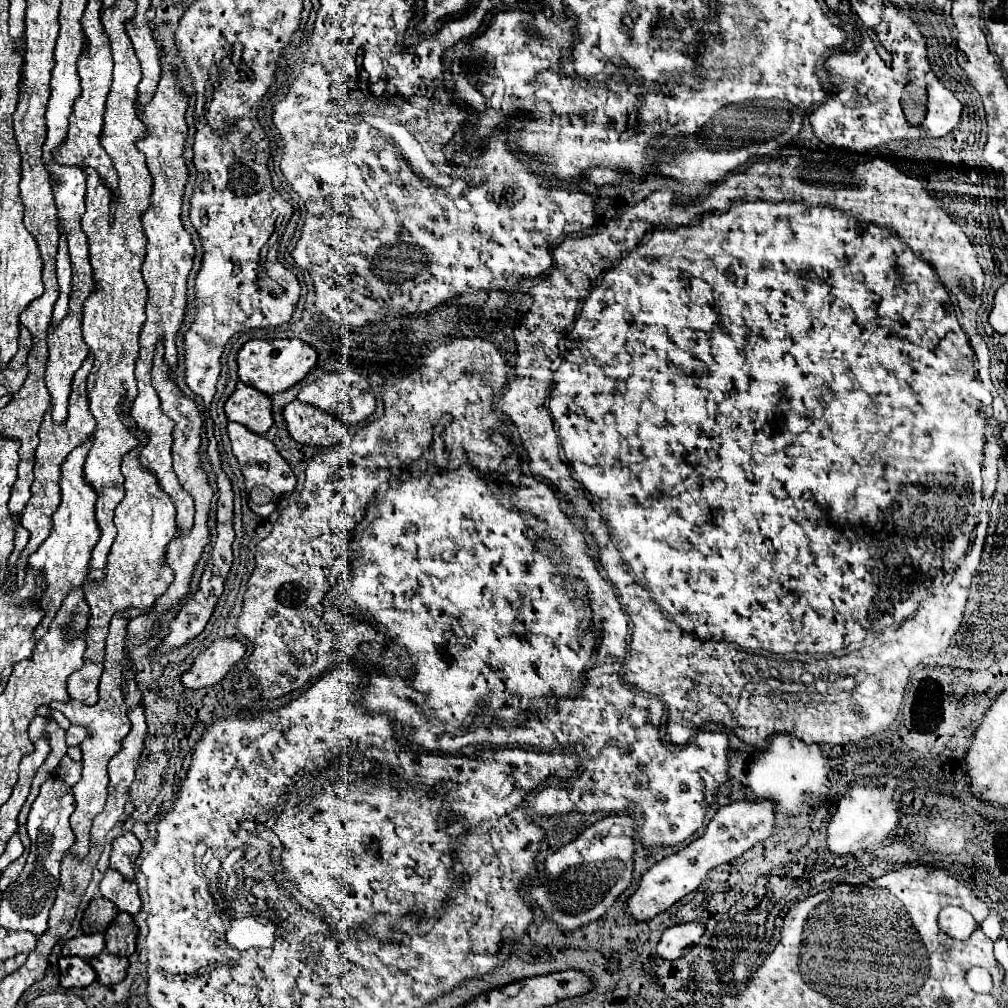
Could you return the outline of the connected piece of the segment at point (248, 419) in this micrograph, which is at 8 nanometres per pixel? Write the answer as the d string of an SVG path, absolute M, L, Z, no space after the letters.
M237 382L235 392L225 402L225 414L255 434L265 434L273 426L271 398L243 382Z

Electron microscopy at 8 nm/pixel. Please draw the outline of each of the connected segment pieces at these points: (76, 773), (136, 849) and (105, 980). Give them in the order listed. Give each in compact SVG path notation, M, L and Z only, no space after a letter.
M63 756L63 760L61 760L61 764L59 764L59 768L57 768L57 774L65 780L65 782L69 782L71 786L75 786L75 782L77 780L81 780L81 762L73 762L69 756Z
M127 832L113 840L113 850L111 850L111 868L119 870L127 880L135 880L135 870L133 864L141 852L139 840Z
M103 950L99 956L91 958L89 964L97 972L97 982L103 984L103 986L111 986L111 984L121 982L125 978L125 974L127 974L127 968L129 968L127 958L115 956L115 954L107 952L107 950Z

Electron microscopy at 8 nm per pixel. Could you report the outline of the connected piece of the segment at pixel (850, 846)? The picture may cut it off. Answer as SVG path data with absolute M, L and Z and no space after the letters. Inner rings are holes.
M855 784L839 800L837 812L827 826L827 848L835 856L855 854L865 844L881 844L899 822L899 802L893 802L883 788L861 788ZM867 840L867 842L865 842Z

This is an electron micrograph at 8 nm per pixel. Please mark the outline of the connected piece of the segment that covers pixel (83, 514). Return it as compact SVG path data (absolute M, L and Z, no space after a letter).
M93 436L85 444L77 446L63 462L61 478L59 478L61 504L53 514L53 532L39 546L39 550L35 554L31 554L27 560L31 568L43 570L45 578L47 578L47 590L43 592L43 598L39 600L39 608L45 612L45 616L35 630L35 636L33 636L35 640L39 640L49 630L49 624L53 622L53 618L55 618L63 598L69 594L69 590L83 584L83 578L85 578L87 566L89 566L89 554L93 552L93 544L97 544L97 538L101 536L101 530L95 520L97 492L93 490L93 486L89 482L83 480L83 464L91 450L91 444L93 444Z

